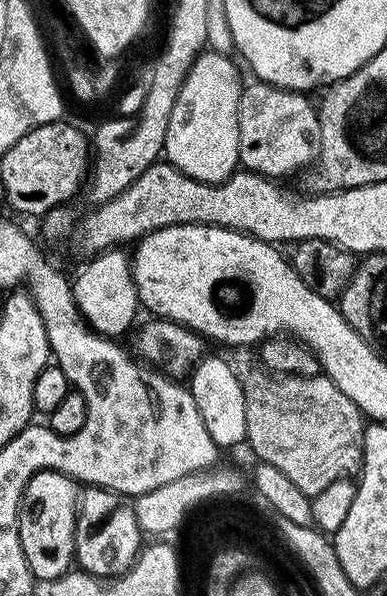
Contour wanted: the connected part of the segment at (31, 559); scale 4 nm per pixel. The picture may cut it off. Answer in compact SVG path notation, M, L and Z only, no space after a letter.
M40 471L27 481L21 509L17 512L17 532L34 580L56 580L70 570L75 559L73 546L78 506L78 484L63 471Z

